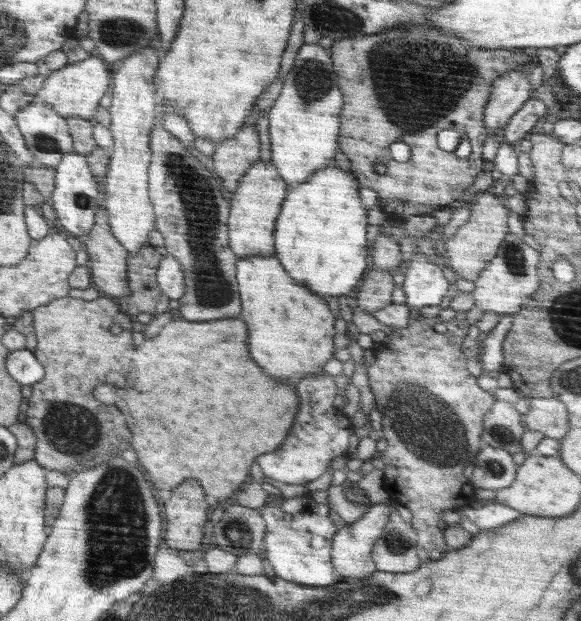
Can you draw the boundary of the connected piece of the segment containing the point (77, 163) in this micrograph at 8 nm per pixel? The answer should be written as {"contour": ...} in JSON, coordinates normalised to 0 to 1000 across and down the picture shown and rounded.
{"contour":[[[119,246],[102,266],[93,269],[93,274],[95,301],[83,325],[91,332],[98,345],[96,353],[112,367],[114,378],[143,385],[157,374],[157,366],[165,362],[160,359],[160,343],[164,343],[167,324],[174,324],[174,317],[167,314],[164,285],[146,259],[146,251],[133,246]]]}

